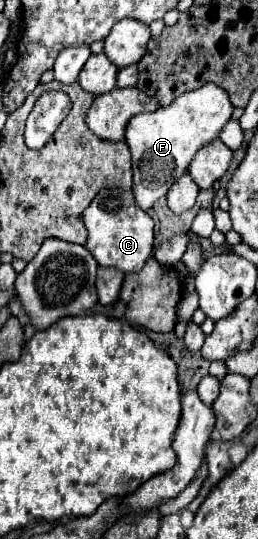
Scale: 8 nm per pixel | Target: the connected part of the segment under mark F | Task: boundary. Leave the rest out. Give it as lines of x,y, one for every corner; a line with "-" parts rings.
202,84
196,90
184,92
170,106
160,106
156,112
138,114
128,122
126,144
132,152
134,170
134,198
142,210
150,210
152,204
164,196
174,180
178,180
198,154
198,150
214,142
222,128
232,118
234,106
224,88
216,84

